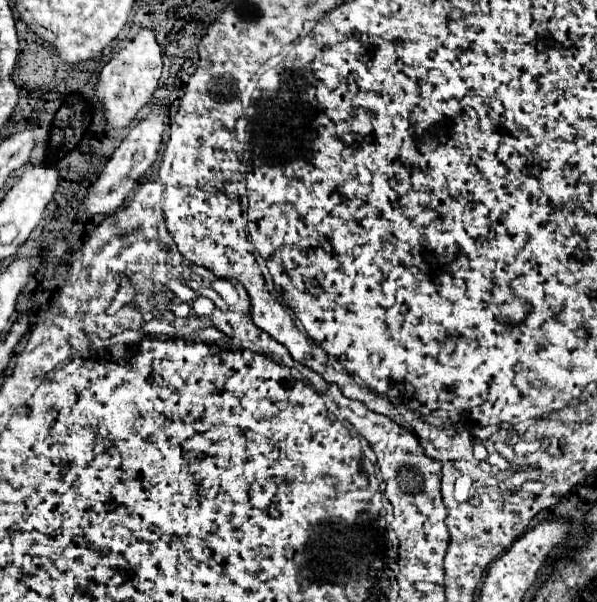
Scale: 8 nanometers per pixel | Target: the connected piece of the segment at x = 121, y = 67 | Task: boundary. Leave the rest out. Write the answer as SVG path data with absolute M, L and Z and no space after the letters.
M141 29L133 41L129 41L119 53L115 53L115 57L101 69L99 81L95 85L95 97L105 107L107 126L123 129L137 119L137 113L151 103L153 93L159 87L161 67L161 49L155 41L153 31L149 29Z

